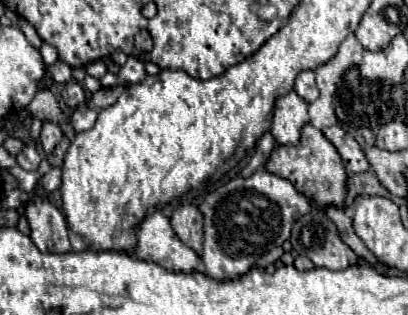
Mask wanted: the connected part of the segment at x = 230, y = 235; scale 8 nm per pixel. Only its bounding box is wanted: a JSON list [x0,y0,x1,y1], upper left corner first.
[199,169,313,281]

